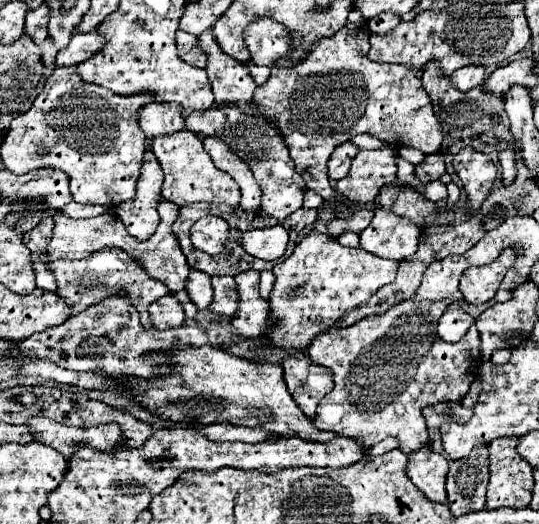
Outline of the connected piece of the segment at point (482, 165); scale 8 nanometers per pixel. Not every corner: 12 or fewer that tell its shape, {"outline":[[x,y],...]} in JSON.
{"outline":[[464,147],[452,165],[472,209],[499,175],[488,155]]}

